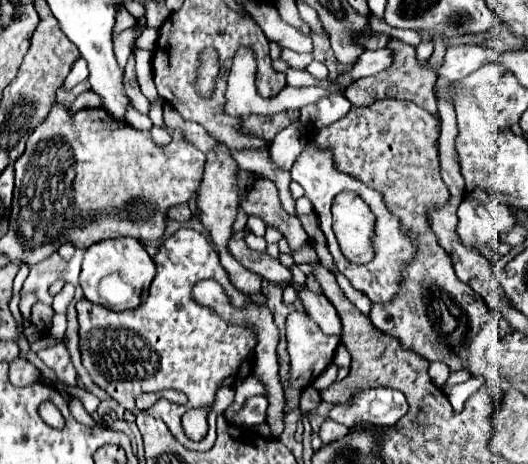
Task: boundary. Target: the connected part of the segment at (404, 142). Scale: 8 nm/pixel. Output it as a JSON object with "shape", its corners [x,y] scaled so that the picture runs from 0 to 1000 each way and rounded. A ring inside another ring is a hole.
{"shape":[[[722,213],[706,226],[669,226],[646,261],[585,287],[585,308],[623,321],[646,373],[676,381],[725,420],[729,446],[756,468],[763,502],[794,528],[794,545],[786,545],[786,558],[763,588],[756,631],[733,653],[706,657],[699,675],[703,696],[718,713],[752,726],[763,748],[782,752],[809,778],[839,778],[854,800],[884,795],[896,808],[915,804],[907,791],[888,791],[884,774],[892,731],[926,692],[926,666],[892,619],[869,606],[854,554],[828,524],[809,472],[816,446],[843,442],[854,425],[828,356],[824,304],[831,274],[820,248],[775,218]]]}

